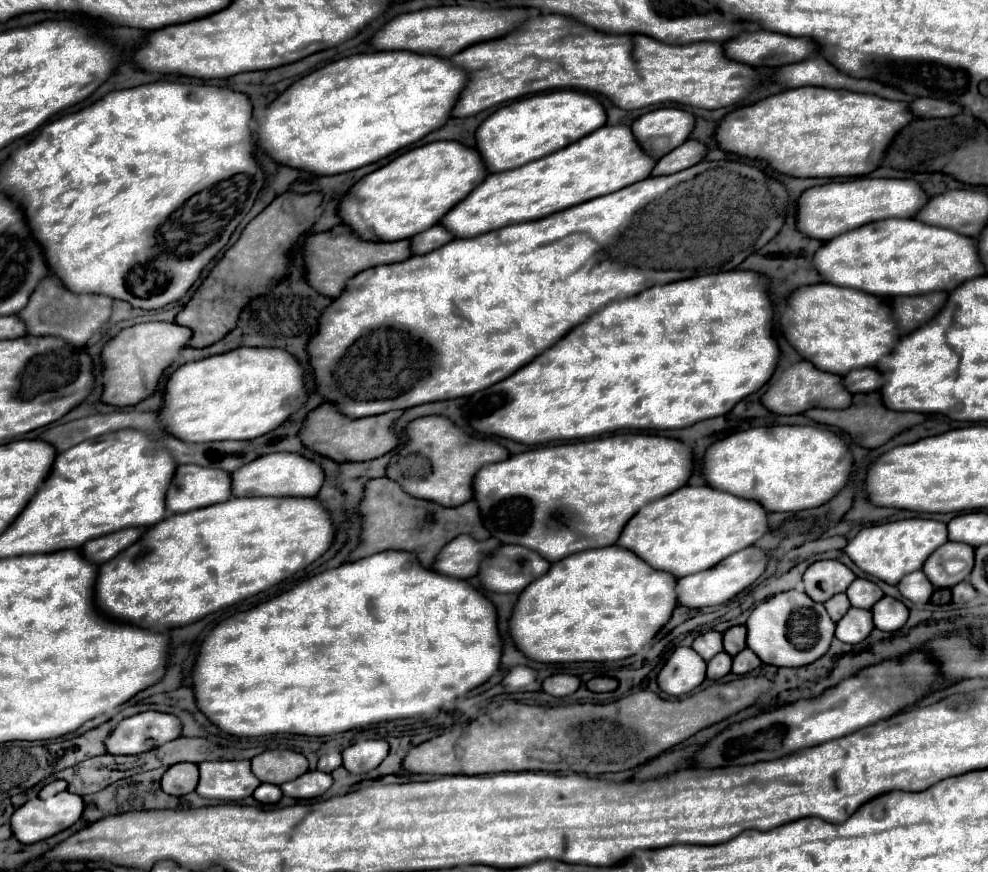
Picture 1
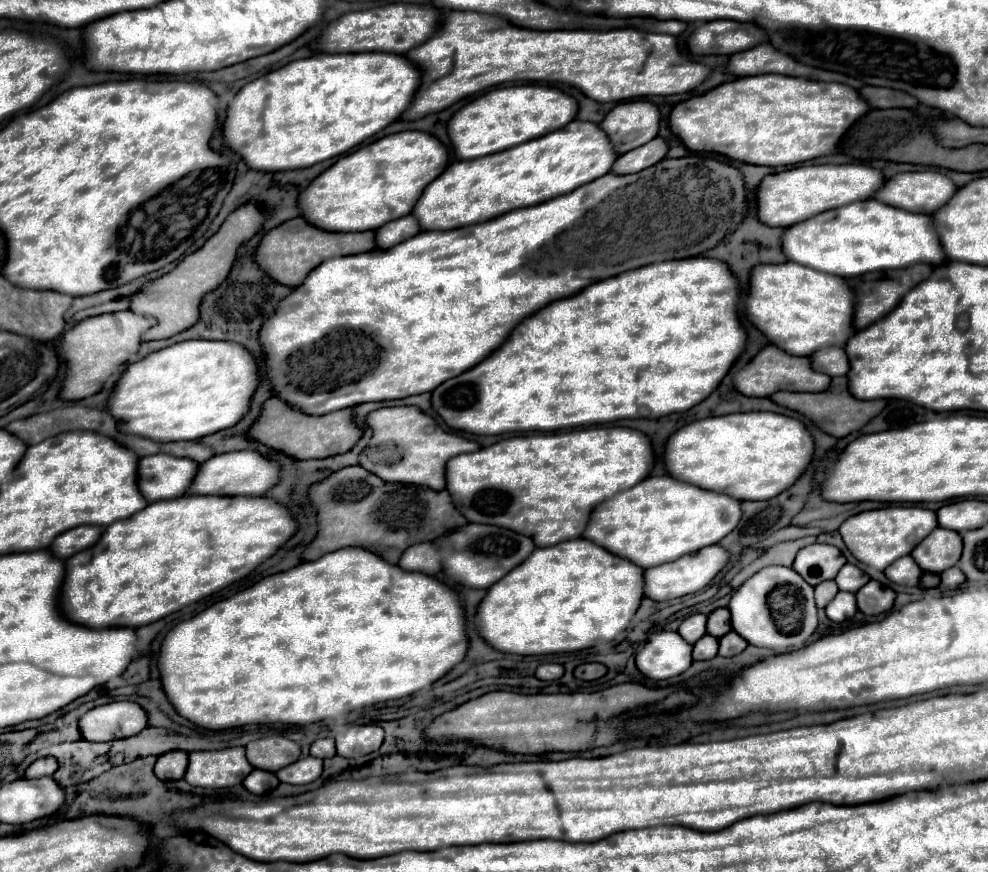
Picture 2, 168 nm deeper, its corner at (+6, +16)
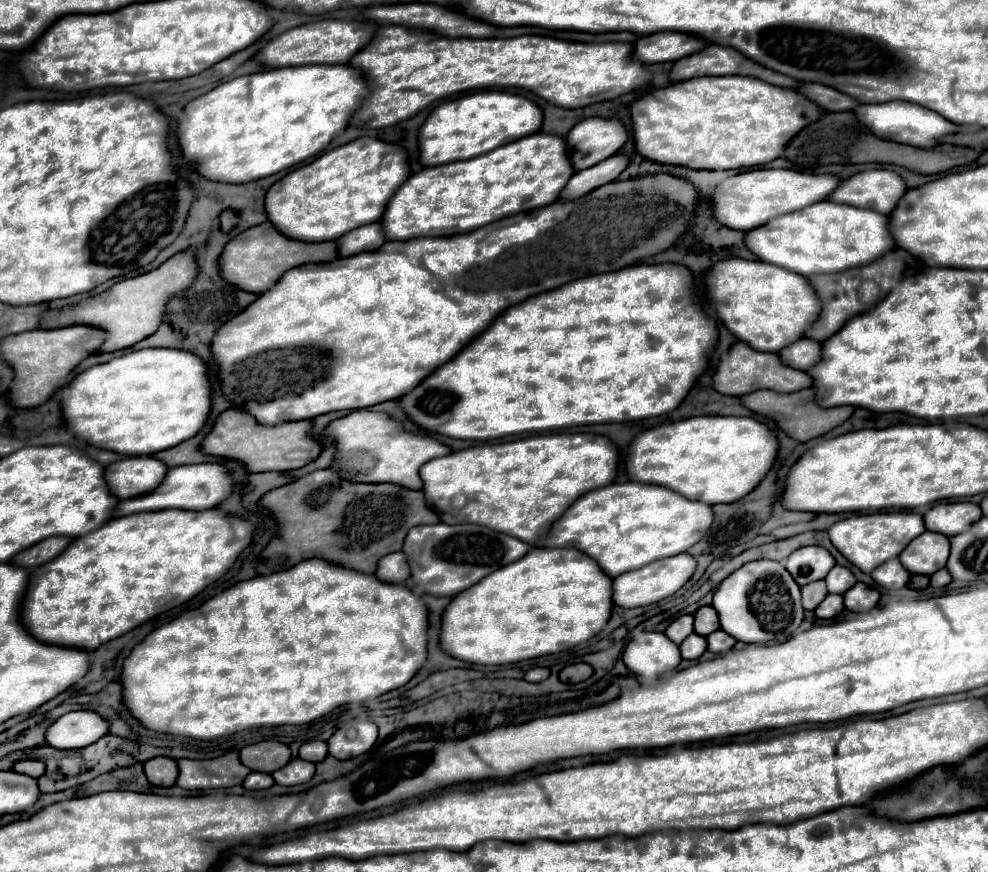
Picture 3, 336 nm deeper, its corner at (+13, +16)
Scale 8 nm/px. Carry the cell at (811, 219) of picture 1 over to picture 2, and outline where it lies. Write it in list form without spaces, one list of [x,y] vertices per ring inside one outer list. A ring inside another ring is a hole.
[[[822,164],[822,166],[798,166],[778,174],[770,174],[758,188],[758,216],[768,226],[792,226],[818,216],[826,210],[846,206],[860,200],[870,200],[886,184],[882,170],[866,164]]]

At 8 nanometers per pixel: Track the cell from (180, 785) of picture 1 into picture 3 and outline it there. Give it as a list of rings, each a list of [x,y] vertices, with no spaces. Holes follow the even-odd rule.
[[[151,758],[145,762],[145,774],[155,786],[173,786],[177,780],[177,762],[173,758]]]

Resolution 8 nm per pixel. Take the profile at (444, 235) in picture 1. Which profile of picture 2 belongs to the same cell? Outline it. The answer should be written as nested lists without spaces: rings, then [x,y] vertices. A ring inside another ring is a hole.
[[[404,216],[400,220],[392,220],[392,224],[384,224],[384,228],[376,230],[376,244],[378,248],[392,248],[420,232],[420,224],[414,216]]]

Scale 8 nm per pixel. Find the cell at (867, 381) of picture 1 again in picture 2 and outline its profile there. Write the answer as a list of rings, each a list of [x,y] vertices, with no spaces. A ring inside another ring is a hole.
[[[828,348],[828,352],[816,352],[816,356],[810,358],[812,366],[828,376],[846,376],[850,370],[850,360],[844,348]]]

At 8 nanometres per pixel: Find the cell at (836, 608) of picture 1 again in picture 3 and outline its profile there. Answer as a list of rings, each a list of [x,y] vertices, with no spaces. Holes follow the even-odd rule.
[[[813,582],[801,588],[801,604],[805,610],[815,610],[817,604],[821,604],[821,600],[827,596],[827,588],[825,582]]]

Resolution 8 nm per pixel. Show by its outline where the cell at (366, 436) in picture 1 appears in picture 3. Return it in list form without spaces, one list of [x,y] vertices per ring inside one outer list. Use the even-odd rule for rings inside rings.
[[[229,408],[223,414],[219,414],[219,418],[215,420],[215,426],[203,438],[199,450],[209,456],[239,460],[239,462],[243,462],[243,466],[249,474],[251,472],[271,472],[271,470],[285,472],[285,470],[301,468],[319,456],[321,446],[309,436],[309,430],[311,430],[309,420],[285,422],[279,426],[261,426],[253,420],[253,416],[249,416],[241,410]]]

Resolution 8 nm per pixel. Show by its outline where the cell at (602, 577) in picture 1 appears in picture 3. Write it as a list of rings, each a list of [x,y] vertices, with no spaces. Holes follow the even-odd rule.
[[[531,548],[521,560],[491,572],[445,606],[439,648],[451,658],[481,666],[563,652],[603,630],[613,608],[609,584],[611,578],[601,574],[597,562],[573,548]]]

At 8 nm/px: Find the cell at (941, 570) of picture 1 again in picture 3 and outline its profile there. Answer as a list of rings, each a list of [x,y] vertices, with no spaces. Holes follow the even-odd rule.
[[[923,532],[899,554],[901,564],[911,574],[925,576],[931,576],[933,572],[945,568],[947,558],[949,558],[949,538],[935,532]]]

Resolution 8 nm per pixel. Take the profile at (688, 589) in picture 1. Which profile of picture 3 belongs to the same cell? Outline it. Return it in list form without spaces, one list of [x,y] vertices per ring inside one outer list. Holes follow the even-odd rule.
[[[677,554],[665,560],[655,560],[653,564],[647,564],[639,570],[625,572],[623,576],[613,578],[613,604],[621,608],[637,608],[659,602],[677,592],[691,578],[693,572],[695,572],[695,558],[689,554]]]

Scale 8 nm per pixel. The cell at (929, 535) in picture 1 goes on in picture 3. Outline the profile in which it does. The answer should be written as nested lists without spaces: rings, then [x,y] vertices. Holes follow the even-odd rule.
[[[879,512],[879,514],[863,514],[851,516],[847,520],[839,520],[829,528],[831,544],[861,572],[873,572],[883,562],[897,558],[903,548],[925,532],[923,518],[915,512]]]

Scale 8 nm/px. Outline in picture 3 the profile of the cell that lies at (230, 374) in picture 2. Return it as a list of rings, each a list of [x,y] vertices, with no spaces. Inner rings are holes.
[[[145,348],[79,372],[63,390],[63,424],[87,444],[125,456],[155,454],[195,436],[209,414],[207,366],[191,352]]]

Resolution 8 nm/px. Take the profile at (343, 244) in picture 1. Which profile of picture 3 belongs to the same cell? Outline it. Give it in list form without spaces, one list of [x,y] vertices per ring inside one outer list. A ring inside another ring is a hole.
[[[263,222],[253,228],[247,228],[245,232],[237,234],[233,240],[227,242],[223,254],[219,256],[219,270],[221,270],[221,278],[225,278],[227,284],[241,288],[245,292],[261,294],[269,290],[273,282],[277,282],[277,278],[281,278],[283,272],[287,272],[289,268],[295,268],[307,262],[329,262],[335,258],[337,258],[335,242],[309,244],[309,242],[291,240],[279,234],[273,224]]]

